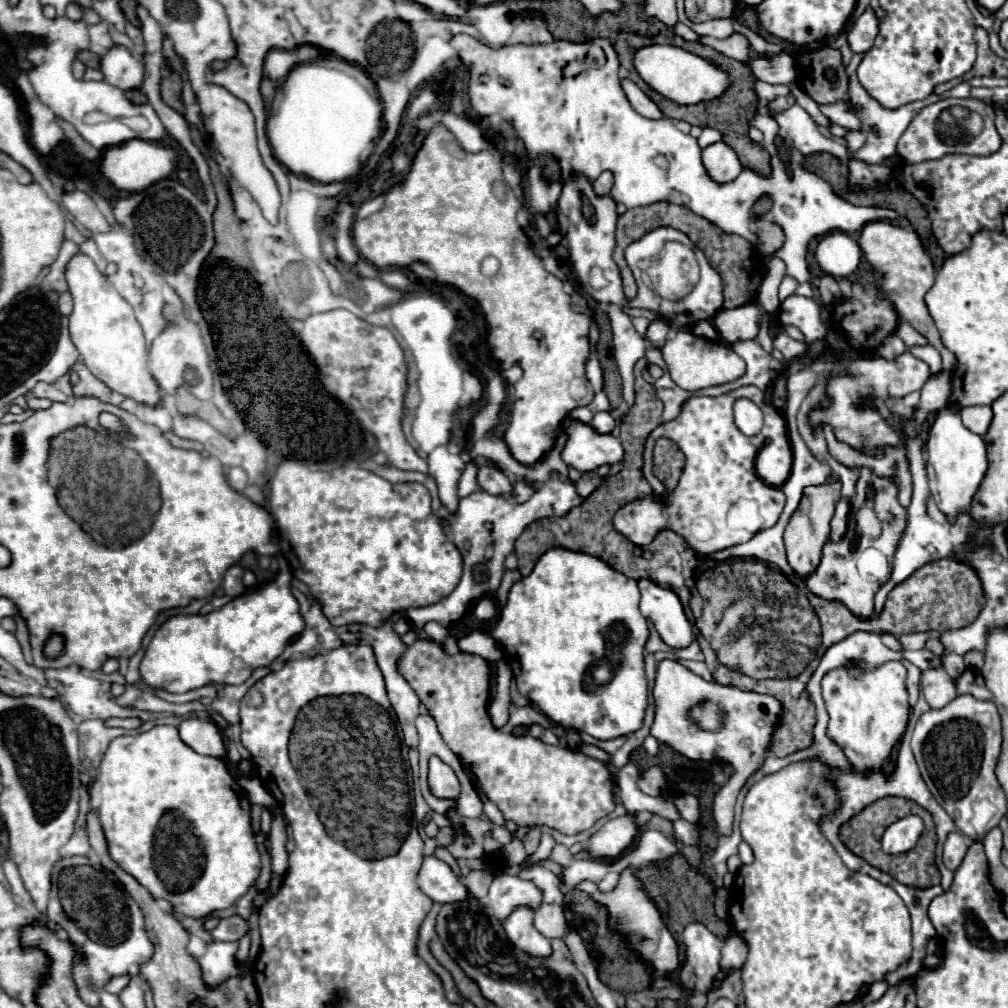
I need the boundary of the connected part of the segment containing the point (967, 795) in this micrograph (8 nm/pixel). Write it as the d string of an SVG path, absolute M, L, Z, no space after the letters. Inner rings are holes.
M957 696L945 708L929 710L917 720L911 748L921 776L935 800L969 840L983 840L989 828L997 826L1007 812L1005 792L995 778L995 764L1001 752L1001 720L997 706L973 696ZM981 800L991 802L997 808L997 814L991 822L987 822L985 830L975 830L971 824L973 804Z

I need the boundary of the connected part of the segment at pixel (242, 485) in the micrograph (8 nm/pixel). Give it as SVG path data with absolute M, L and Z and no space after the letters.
M231 468L229 474L227 474L227 482L237 490L237 492L243 492L247 488L247 472L243 468Z

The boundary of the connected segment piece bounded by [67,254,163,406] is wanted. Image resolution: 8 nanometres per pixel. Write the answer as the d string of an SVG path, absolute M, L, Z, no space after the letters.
M77 254L71 258L67 266L67 282L69 292L73 294L69 332L87 368L111 390L129 396L139 404L161 404L161 390L157 388L157 380L153 380L147 368L147 344L143 338L143 330L137 324L135 312L133 308L129 308L129 302L119 296L119 292L109 284L107 276L101 274L95 262L85 254Z

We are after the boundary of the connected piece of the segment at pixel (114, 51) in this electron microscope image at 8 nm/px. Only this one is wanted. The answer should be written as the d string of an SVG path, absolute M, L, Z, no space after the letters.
M113 46L99 64L107 82L121 90L141 90L141 60L133 58L123 46Z

